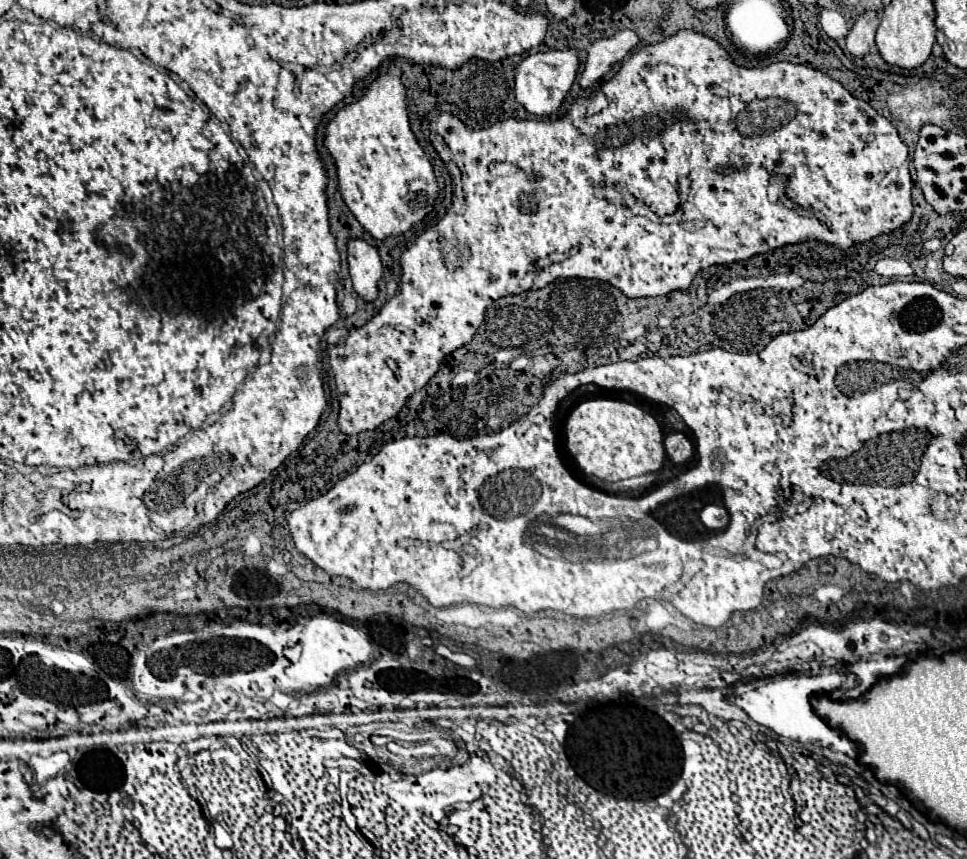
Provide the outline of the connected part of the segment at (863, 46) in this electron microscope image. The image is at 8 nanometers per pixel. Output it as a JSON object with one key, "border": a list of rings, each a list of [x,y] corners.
{"border":[[[866,10],[864,14],[860,14],[846,36],[848,52],[852,56],[864,56],[868,52],[874,52],[874,46],[876,46],[874,36],[878,26],[880,26],[880,18],[876,10]]]}

